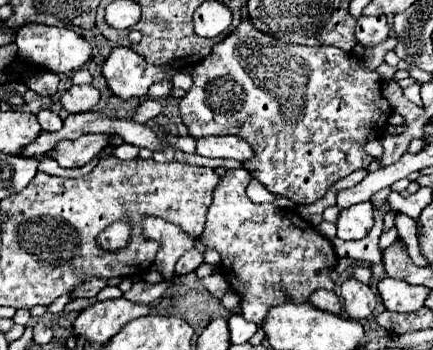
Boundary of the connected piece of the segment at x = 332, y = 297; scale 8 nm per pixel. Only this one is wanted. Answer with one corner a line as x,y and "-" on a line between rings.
314,291
310,295
310,303
322,311
330,311
336,315
342,311
342,301
334,291

